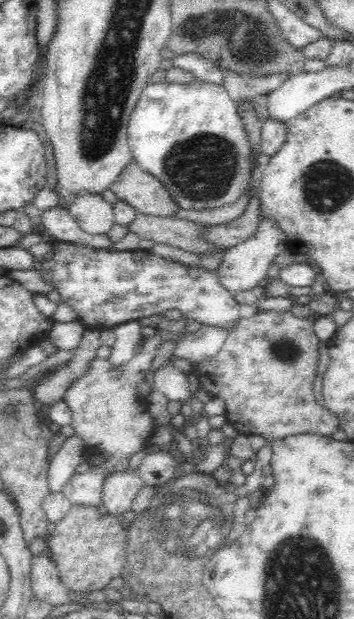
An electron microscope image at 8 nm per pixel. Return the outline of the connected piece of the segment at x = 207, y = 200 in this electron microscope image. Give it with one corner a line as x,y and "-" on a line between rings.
194,79
194,83
174,83
162,80
161,82
151,82
148,84
140,94
140,97
132,110
131,118
127,127
128,145
130,146
133,159
138,163
146,173
150,173
159,179
163,186
168,190
171,195
171,199
178,204
179,209
196,209
196,211
202,211
202,209
214,209
214,207
222,207
224,205
230,205
238,201
238,198
244,193
248,183
251,182
251,171
248,167
248,143
246,130
244,130
244,122
238,114
238,103
232,100
229,93
223,85
214,85
206,81
200,81

